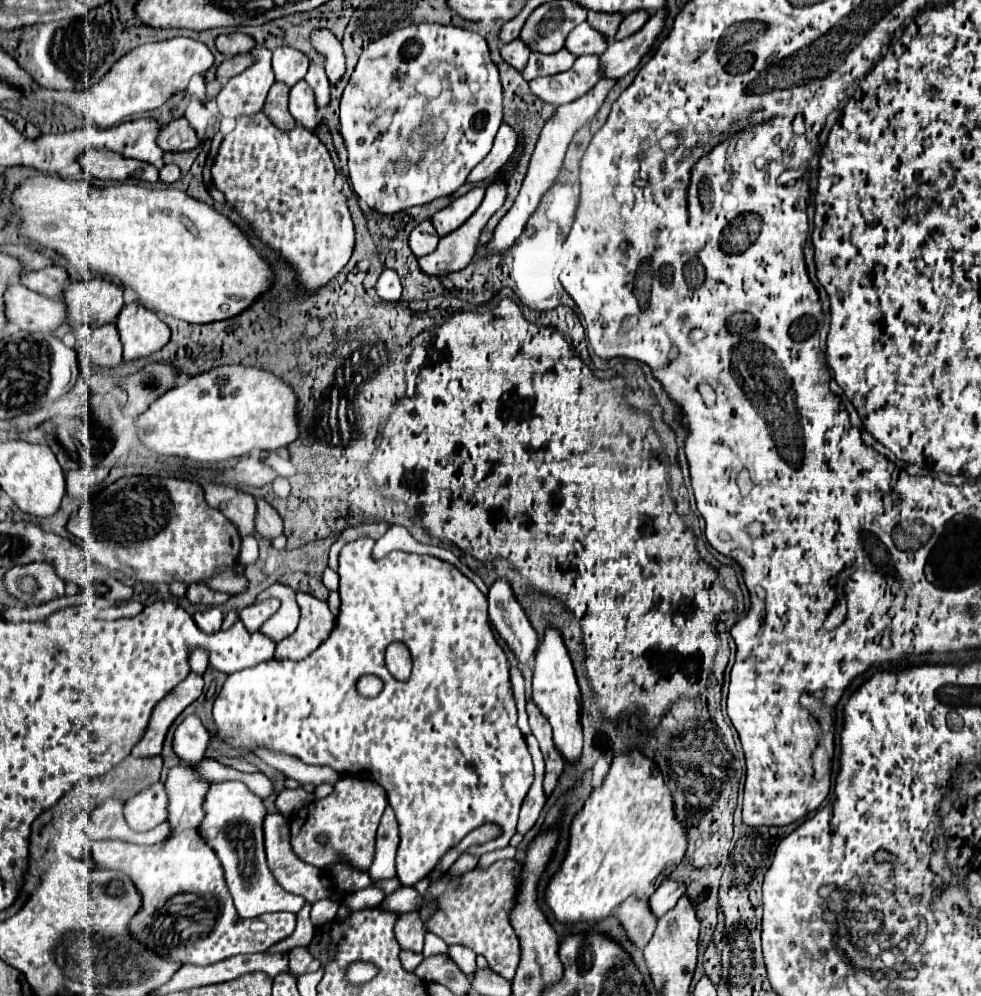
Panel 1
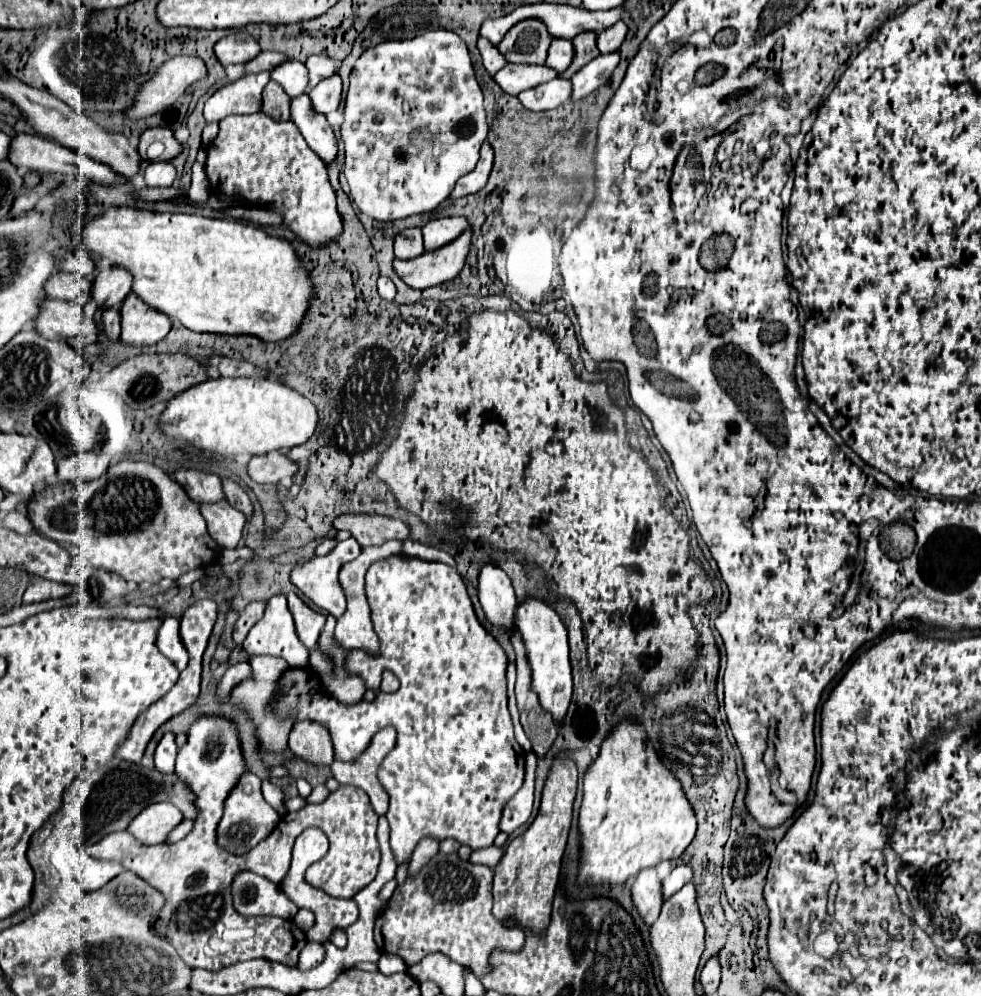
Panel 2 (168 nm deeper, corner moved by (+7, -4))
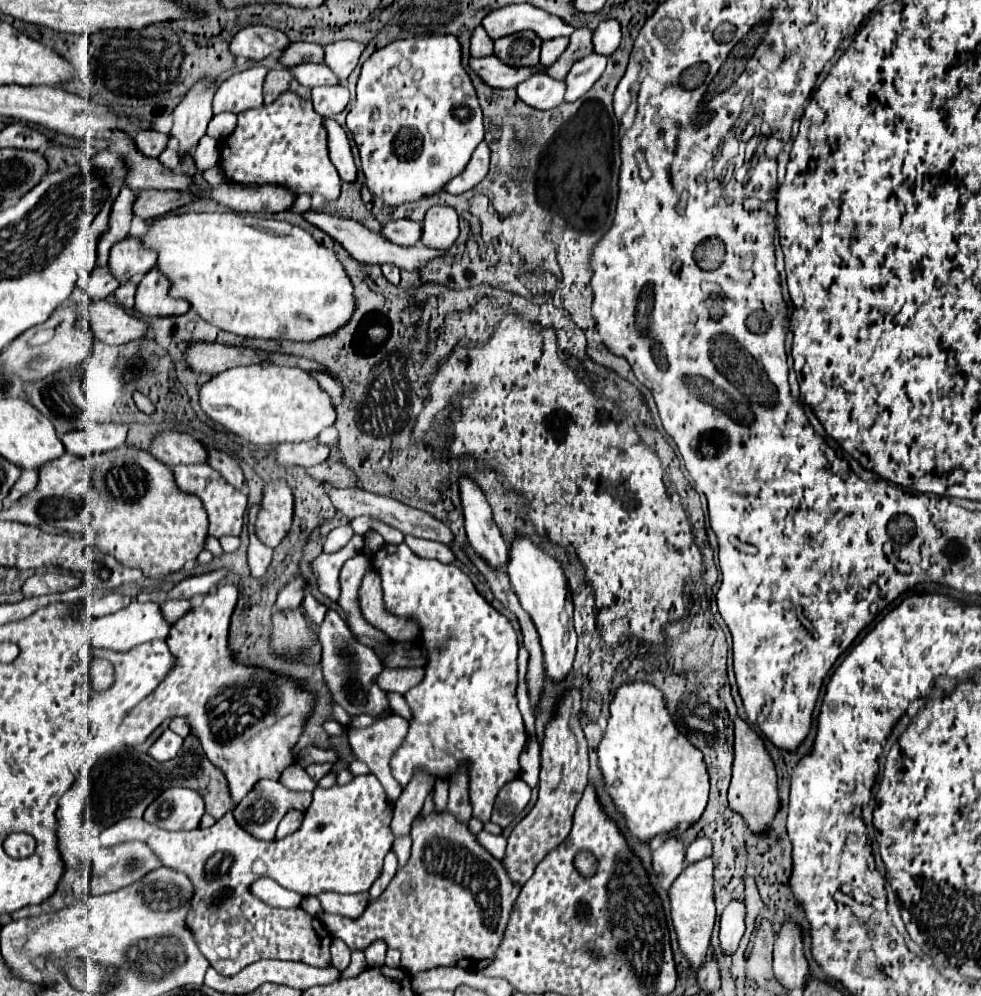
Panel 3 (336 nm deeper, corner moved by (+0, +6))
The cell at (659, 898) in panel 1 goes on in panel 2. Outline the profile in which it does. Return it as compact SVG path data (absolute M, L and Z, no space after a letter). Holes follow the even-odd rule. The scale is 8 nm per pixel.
M676 866L672 874L662 882L662 898L670 898L674 892L678 892L686 882L692 880L692 870L688 866Z

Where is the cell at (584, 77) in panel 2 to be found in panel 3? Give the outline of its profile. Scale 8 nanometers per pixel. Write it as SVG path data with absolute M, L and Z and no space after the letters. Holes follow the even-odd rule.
M591 54L591 56L575 62L569 70L569 76L565 78L565 86L567 86L565 102L579 100L595 84L595 80L599 80L605 66L607 66L607 58L597 56L597 54Z

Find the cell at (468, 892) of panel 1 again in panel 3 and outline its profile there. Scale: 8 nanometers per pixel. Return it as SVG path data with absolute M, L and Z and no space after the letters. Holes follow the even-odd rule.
M433 810L427 816L417 816L411 824L411 838L413 848L407 864L397 870L389 886L367 906L361 918L349 920L345 916L323 912L319 916L321 924L351 950L365 950L375 940L383 940L387 948L401 950L401 968L409 974L439 966L459 966L469 972L487 968L495 958L497 944L501 944L501 936L509 924L509 912L513 910L513 900L517 900L521 886L513 884L505 866L477 844L477 838L469 832L467 824L457 822L447 810Z

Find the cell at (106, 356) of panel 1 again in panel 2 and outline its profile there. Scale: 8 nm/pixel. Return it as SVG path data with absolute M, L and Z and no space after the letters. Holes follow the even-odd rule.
M116 308L104 310L104 314L102 314L102 334L108 340L118 342L118 338L120 338L120 312Z

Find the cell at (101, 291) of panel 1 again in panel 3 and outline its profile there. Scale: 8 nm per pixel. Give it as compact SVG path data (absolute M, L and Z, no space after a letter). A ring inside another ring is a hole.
M127 236L125 240L117 242L111 248L109 268L117 280L127 282L139 274L149 272L155 266L155 262L157 262L157 252L145 248L141 244L141 238Z

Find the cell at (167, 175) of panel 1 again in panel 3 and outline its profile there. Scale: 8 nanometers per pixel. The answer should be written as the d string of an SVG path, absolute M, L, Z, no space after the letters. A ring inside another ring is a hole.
M165 148L165 150L161 152L161 156L159 156L159 162L161 162L165 168L175 170L175 168L179 166L179 154L177 154L175 150L171 150L171 148Z

